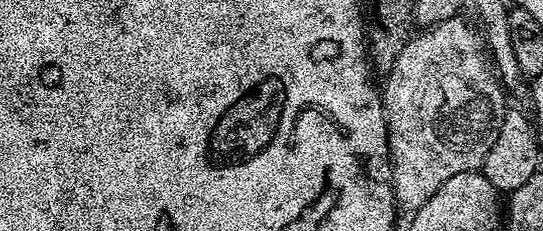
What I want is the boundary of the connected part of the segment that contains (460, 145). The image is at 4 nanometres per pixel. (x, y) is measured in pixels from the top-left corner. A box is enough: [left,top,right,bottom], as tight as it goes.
[383,17,502,214]

